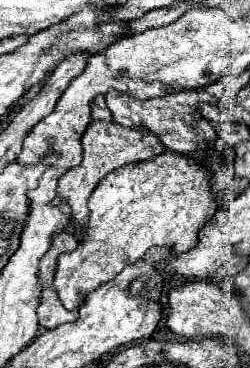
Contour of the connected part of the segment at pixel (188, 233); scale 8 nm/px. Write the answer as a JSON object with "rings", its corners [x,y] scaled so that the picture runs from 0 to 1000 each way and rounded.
{"rings":[[[656,413],[600,440],[520,446],[512,457],[472,457],[440,467],[368,522],[352,543],[360,603],[344,620],[320,668],[232,701],[232,734],[216,755],[224,793],[264,842],[296,842],[344,804],[344,793],[384,788],[408,766],[464,755],[496,723],[560,707],[608,668],[696,668],[704,685],[744,685],[792,663],[792,625],[824,609],[824,598],[864,582],[872,543],[848,495],[848,473],[776,418],[704,418]]]}

